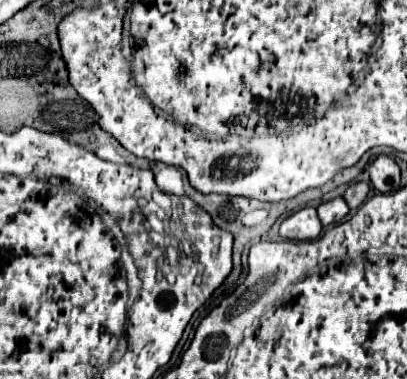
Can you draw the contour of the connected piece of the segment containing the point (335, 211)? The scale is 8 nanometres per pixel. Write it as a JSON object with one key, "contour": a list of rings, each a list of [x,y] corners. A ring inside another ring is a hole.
{"contour":[[[344,197],[330,199],[318,207],[318,217],[320,217],[324,227],[332,225],[332,223],[340,223],[348,213],[350,213],[350,209],[348,209]]]}

